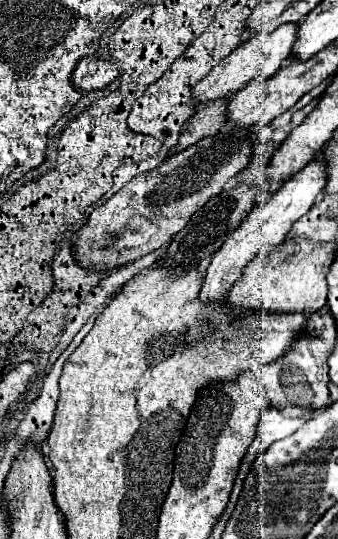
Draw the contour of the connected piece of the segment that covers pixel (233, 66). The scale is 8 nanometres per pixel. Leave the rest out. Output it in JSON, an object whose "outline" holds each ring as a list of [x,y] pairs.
{"outline":[[[286,23],[286,25],[278,27],[276,31],[272,31],[266,37],[252,35],[248,41],[240,43],[198,85],[194,85],[196,103],[206,103],[206,101],[212,101],[212,99],[226,97],[228,93],[234,93],[234,91],[242,89],[254,77],[270,77],[270,75],[274,75],[282,67],[282,63],[290,57],[292,47],[296,43],[296,35],[298,35],[298,23]]]}

